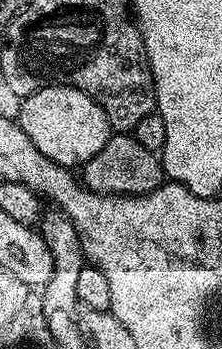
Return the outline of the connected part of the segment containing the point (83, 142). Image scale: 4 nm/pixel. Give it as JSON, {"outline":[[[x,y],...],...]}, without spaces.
{"outline":[[[43,87],[20,103],[23,103],[17,114],[20,129],[29,141],[33,141],[33,145],[37,145],[42,155],[57,165],[68,169],[82,168],[83,164],[97,157],[97,153],[101,153],[111,140],[113,132],[101,105],[97,105],[93,97],[81,93],[81,89]]]}

